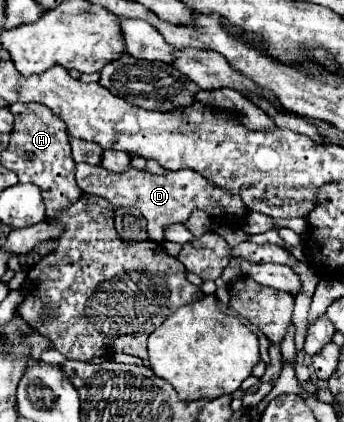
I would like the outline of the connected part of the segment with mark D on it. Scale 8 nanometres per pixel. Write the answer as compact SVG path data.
M86 162L76 164L76 182L84 194L94 194L108 200L112 210L118 208L138 208L148 222L148 238L154 242L164 240L164 230L170 224L186 222L194 210L204 210L210 218L224 220L244 220L248 208L232 190L224 190L210 180L206 180L196 170L170 170L162 176L148 170L138 170L130 166L126 172L110 172L104 166L88 166Z

